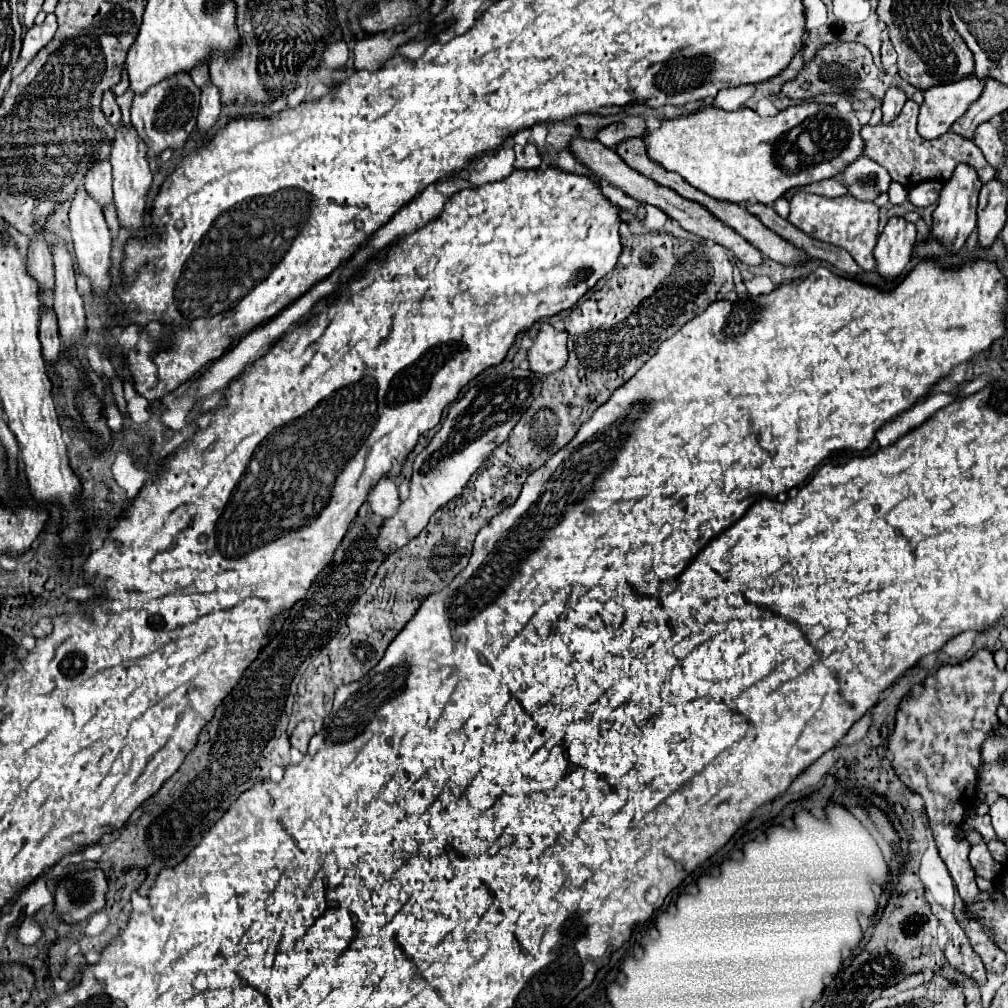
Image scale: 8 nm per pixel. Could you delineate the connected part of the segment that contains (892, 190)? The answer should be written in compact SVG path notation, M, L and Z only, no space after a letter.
M891 182L887 194L889 194L889 202L895 206L901 206L907 200L907 188L901 186L899 182Z

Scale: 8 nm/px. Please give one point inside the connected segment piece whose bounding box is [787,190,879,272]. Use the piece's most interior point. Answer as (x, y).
(846, 222)

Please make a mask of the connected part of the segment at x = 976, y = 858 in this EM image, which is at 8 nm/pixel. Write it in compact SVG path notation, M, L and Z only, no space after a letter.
M979 842L979 844L973 844L971 846L971 854L969 854L969 860L971 860L971 866L975 870L977 876L985 878L985 880L997 880L999 874L1001 874L1001 864L997 864L989 850L987 850L987 844L985 842Z

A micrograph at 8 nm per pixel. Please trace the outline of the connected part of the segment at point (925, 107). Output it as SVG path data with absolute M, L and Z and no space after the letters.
M977 76L963 78L955 84L935 86L925 90L925 100L919 110L917 132L925 140L933 140L953 126L957 118L965 114L969 104L973 104L983 92L985 80Z

